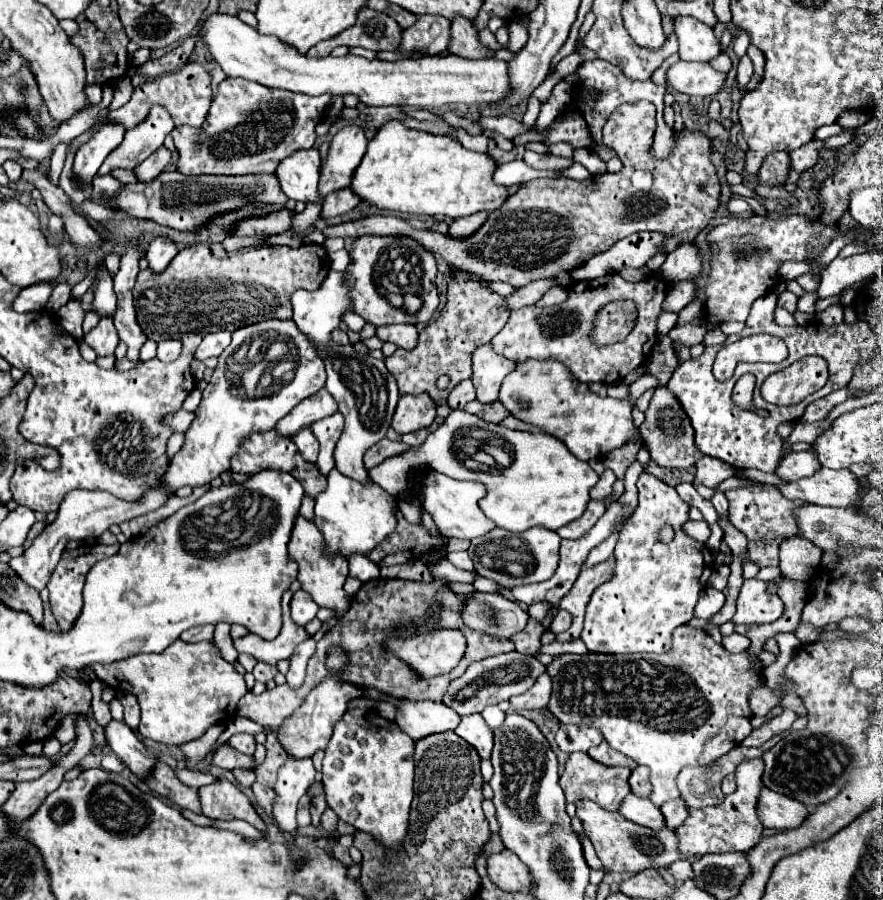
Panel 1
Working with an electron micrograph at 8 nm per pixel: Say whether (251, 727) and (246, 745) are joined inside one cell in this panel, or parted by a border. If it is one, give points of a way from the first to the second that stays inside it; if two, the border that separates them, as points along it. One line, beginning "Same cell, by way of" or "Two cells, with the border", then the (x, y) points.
Two cells, with the border (227, 743), (227, 741), (229, 741), (229, 739), (231, 739), (231, 737), (237, 733), (250, 733), (250, 735), (255, 736)

